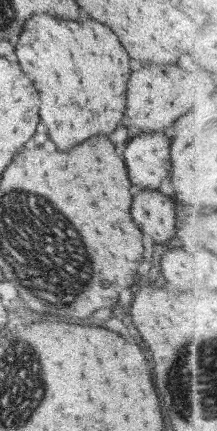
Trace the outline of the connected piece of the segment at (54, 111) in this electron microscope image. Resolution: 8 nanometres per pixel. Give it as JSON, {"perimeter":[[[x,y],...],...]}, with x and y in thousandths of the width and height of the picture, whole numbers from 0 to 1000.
{"perimeter":[[[152,37],[115,51],[115,65],[88,84],[78,135],[124,181],[152,186],[189,218],[180,269],[189,283],[217,288],[226,320],[272,348],[309,353],[419,316],[512,311],[539,302],[576,260],[576,209],[604,162],[576,111],[493,60],[456,51],[318,51],[235,37]]]}

